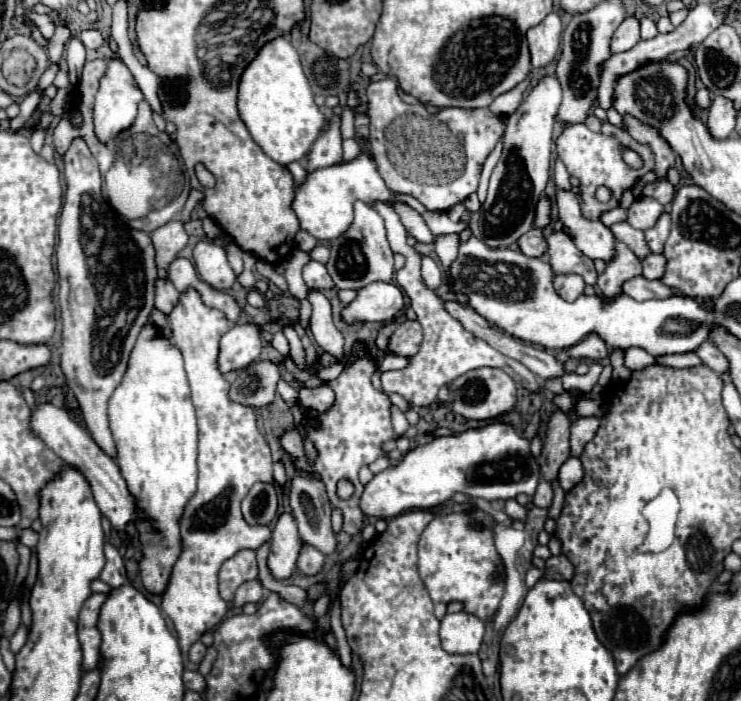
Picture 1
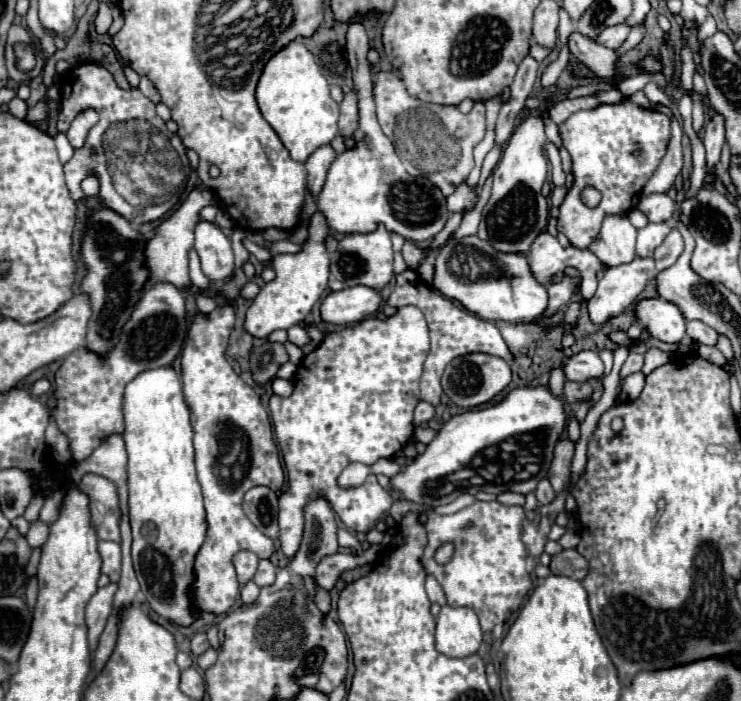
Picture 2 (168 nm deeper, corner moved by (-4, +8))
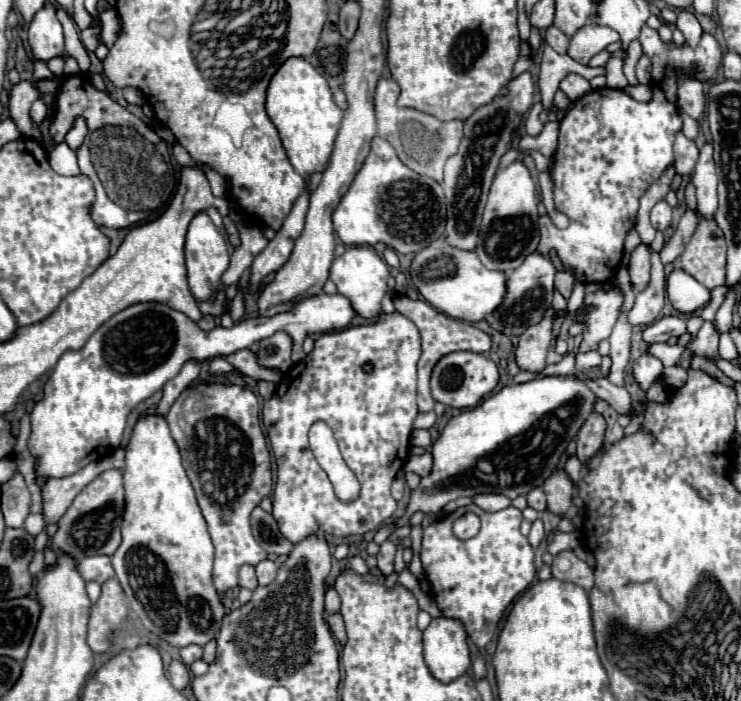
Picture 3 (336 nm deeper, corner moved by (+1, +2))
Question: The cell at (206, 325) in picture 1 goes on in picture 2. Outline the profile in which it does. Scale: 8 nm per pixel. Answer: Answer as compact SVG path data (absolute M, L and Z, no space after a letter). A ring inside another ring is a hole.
M228 303L212 313L194 315L186 343L182 349L182 385L190 405L196 449L198 483L204 493L206 509L206 541L194 559L194 581L190 585L190 609L200 613L222 615L238 595L238 581L232 569L232 557L240 549L254 551L260 559L274 553L274 541L258 531L242 511L244 493L256 485L280 489L284 471L280 465L278 447L272 437L272 423L256 395L226 361L228 337L234 327L234 307Z

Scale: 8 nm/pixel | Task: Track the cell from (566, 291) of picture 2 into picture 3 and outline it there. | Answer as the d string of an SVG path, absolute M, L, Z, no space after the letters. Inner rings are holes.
M553 309L547 311L545 319L535 327L529 327L515 347L515 361L521 371L541 373L545 369L545 357L551 345L551 327L553 327Z

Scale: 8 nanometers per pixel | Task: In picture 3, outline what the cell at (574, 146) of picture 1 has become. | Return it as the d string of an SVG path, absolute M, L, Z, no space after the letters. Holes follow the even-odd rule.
M643 27L639 41L643 45L643 53L651 59L651 101L641 103L629 97L621 89L601 87L593 89L587 95L573 101L569 111L565 111L565 117L559 121L559 145L553 155L553 165L549 169L553 179L553 195L555 195L555 209L563 211L569 217L567 229L557 227L543 227L543 217L539 217L539 233L541 241L537 251L543 257L549 257L549 251L555 251L559 261L563 263L563 269L555 275L555 289L569 299L575 283L605 283L615 277L619 271L623 259L623 241L625 235L633 229L639 209L641 195L651 187L653 181L661 177L661 173L673 165L673 141L679 129L683 127L681 113L677 107L677 71L683 71L685 75L691 75L693 79L705 83L713 81L717 77L717 69L721 65L723 53L717 43L717 39L709 33L703 33L697 47L691 47L689 43L675 45L673 41L665 43L661 41L659 33L651 27Z

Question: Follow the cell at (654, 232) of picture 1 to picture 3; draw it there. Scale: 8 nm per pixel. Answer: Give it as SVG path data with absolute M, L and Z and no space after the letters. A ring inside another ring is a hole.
M641 243L633 253L629 261L629 273L631 273L631 285L635 291L643 291L649 285L649 249Z

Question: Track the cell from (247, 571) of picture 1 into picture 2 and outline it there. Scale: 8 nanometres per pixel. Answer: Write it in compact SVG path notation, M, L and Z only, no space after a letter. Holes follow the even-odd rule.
M238 551L234 555L234 569L236 569L236 577L240 585L246 585L254 577L258 569L258 561L260 561L258 555L252 551Z

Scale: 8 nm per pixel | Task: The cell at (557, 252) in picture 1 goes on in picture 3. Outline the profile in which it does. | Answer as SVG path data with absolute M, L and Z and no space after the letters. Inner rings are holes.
M537 251L531 253L521 267L517 267L515 271L511 271L507 275L507 293L503 303L485 317L485 321L491 325L491 329L507 335L507 337L519 337L525 329L529 329L531 325L537 325L547 307L551 305L553 299L553 277L555 277L555 267L549 259L545 259L543 255L539 255Z

